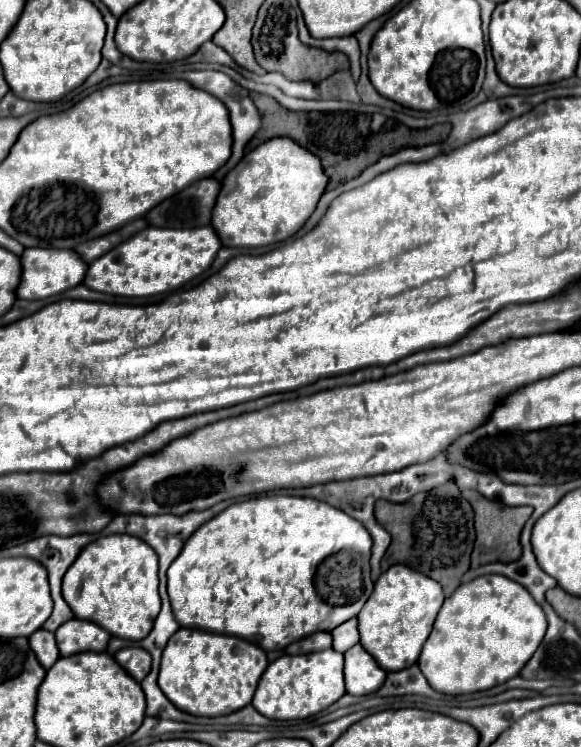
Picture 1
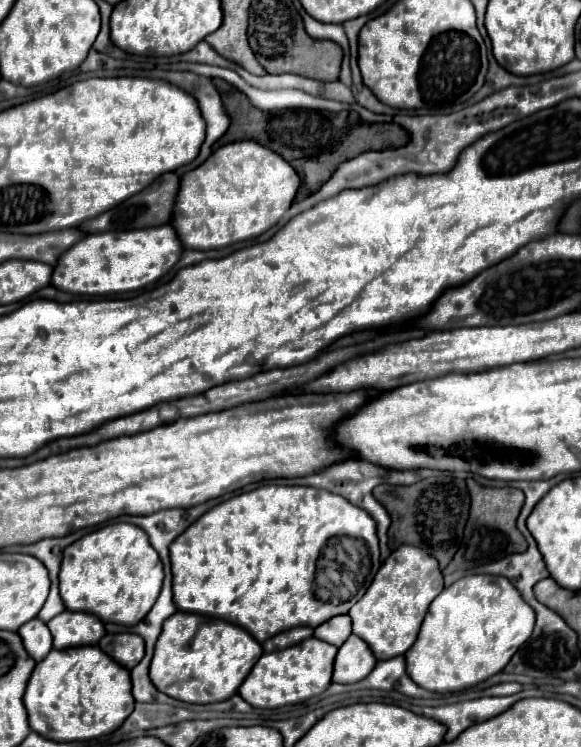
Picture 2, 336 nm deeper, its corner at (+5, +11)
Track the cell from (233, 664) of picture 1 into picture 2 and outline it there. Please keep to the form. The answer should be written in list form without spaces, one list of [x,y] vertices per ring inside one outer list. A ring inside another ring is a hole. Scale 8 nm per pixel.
[[[176,612],[164,622],[162,636],[156,642],[154,658],[150,664],[152,684],[182,702],[190,704],[212,704],[234,696],[264,654],[260,642],[256,642],[244,628],[226,620]]]

